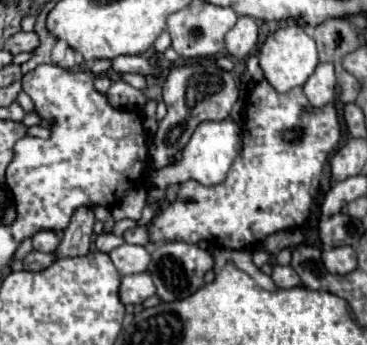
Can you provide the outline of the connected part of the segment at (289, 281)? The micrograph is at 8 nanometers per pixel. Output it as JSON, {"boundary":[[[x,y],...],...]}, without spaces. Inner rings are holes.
{"boundary":[[[275,265],[273,267],[273,273],[271,273],[271,279],[281,289],[291,289],[291,287],[297,287],[299,285],[299,277],[297,277],[297,273],[289,265],[287,267]]]}

